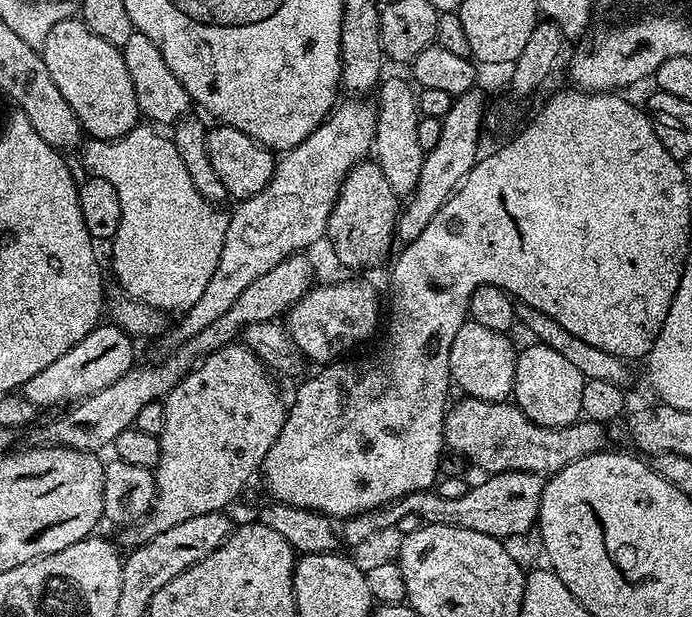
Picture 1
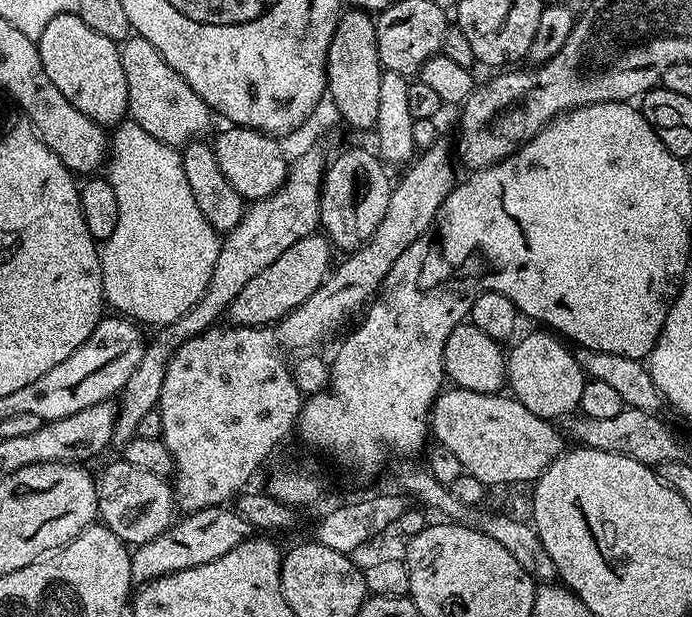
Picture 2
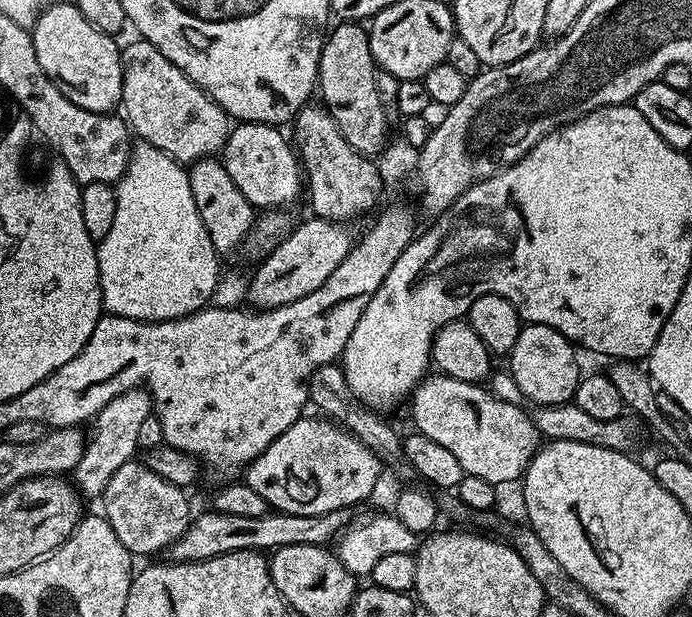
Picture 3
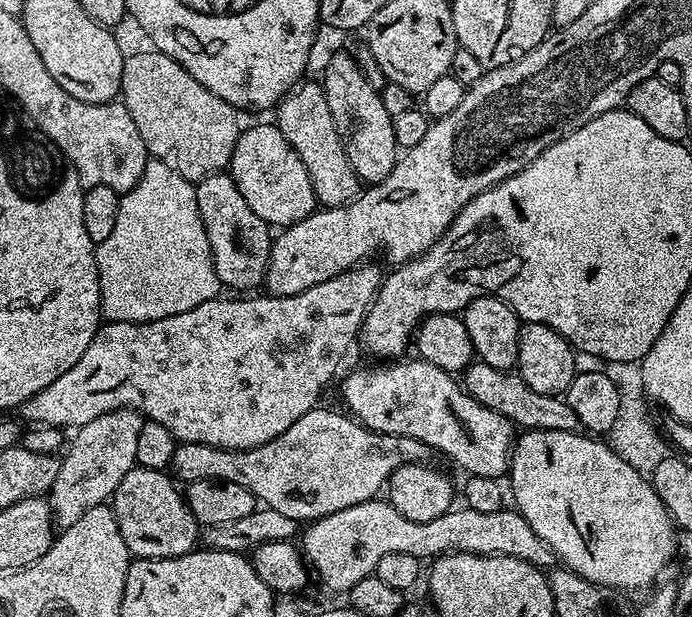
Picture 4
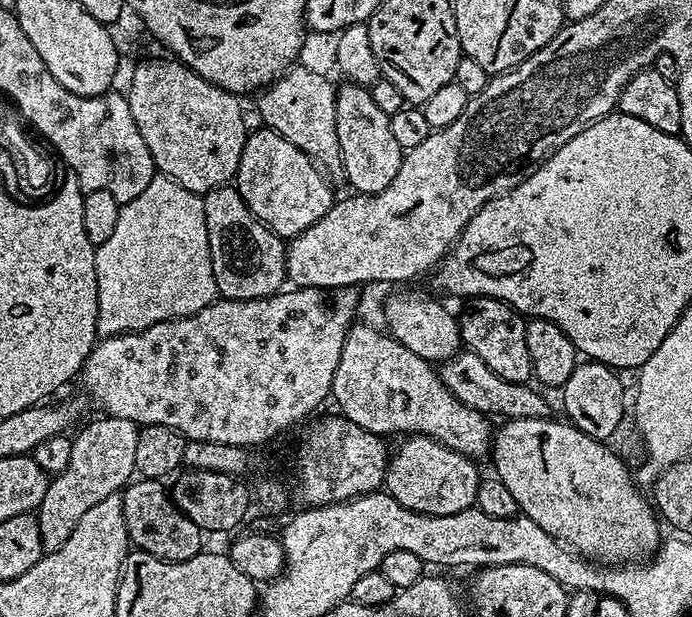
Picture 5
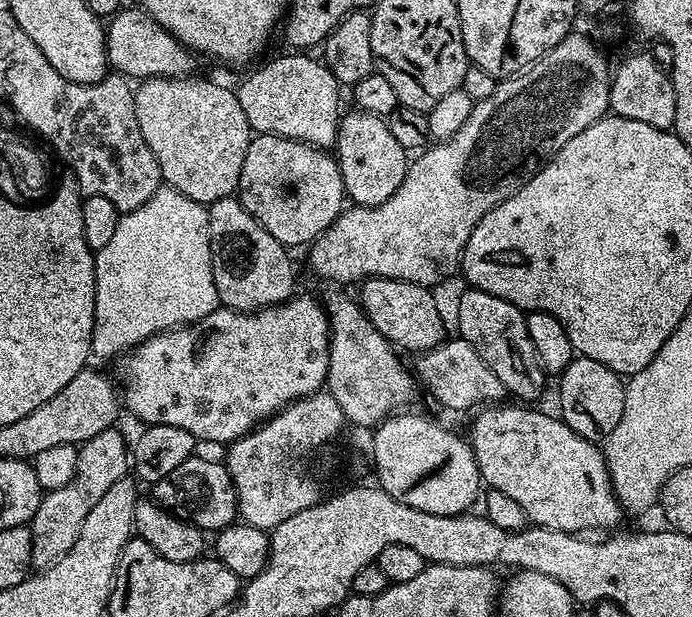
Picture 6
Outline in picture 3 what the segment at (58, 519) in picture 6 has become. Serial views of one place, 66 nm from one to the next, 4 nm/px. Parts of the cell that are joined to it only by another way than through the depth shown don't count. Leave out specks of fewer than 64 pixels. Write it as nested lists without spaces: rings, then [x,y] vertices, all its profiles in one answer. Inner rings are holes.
[[[128,386],[123,392],[117,392],[104,404],[104,409],[96,416],[96,425],[92,428],[92,436],[87,437],[84,453],[76,466],[74,484],[81,497],[103,497],[106,482],[114,478],[118,466],[133,459],[138,452],[138,433],[142,421],[153,415],[152,394],[144,386]]]

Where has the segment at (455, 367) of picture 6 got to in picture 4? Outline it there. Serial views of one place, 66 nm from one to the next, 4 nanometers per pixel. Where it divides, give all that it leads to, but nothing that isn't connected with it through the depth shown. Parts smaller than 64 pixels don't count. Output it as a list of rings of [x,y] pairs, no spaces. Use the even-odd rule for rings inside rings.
[[[473,362],[462,373],[462,385],[469,395],[482,402],[482,406],[502,414],[512,421],[517,429],[576,432],[580,428],[578,414],[570,410],[564,396],[538,394],[538,390],[530,390],[530,386],[526,386],[526,382],[522,382],[522,378],[515,371],[503,372],[494,366]]]

